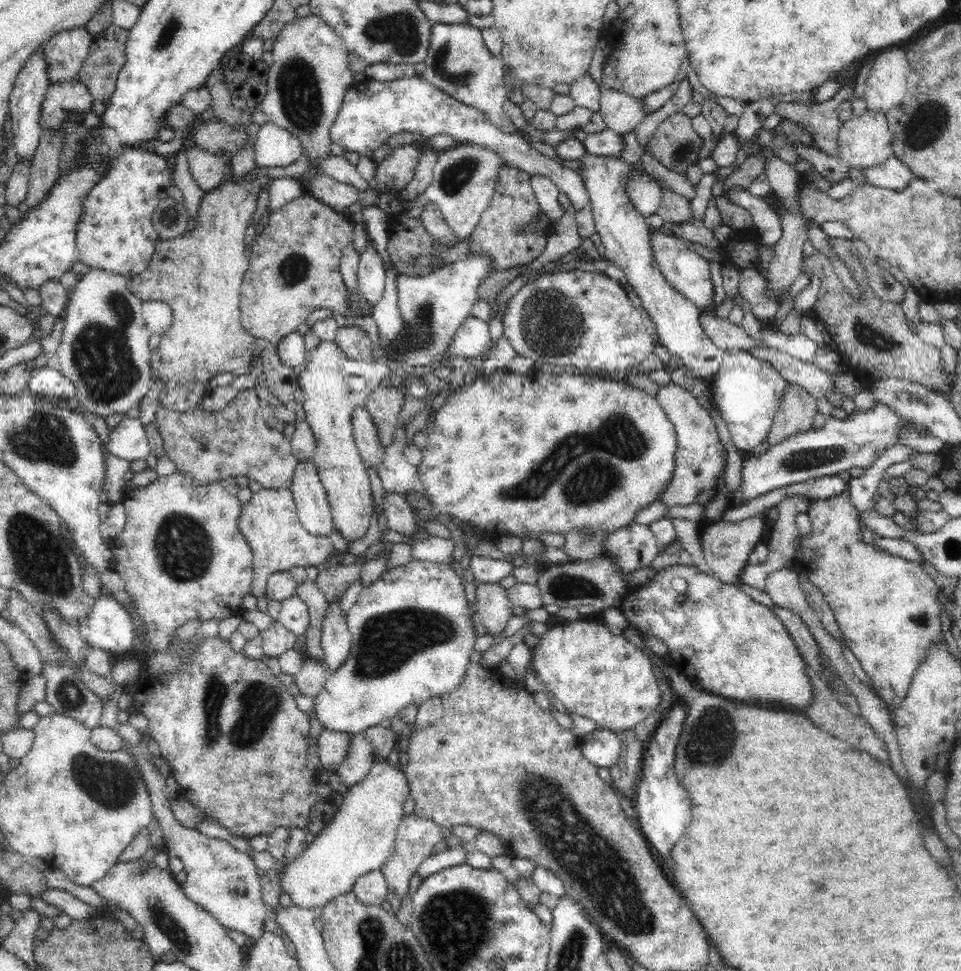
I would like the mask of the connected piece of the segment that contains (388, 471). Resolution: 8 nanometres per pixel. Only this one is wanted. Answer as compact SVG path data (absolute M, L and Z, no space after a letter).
M404 424L396 429L392 444L386 447L384 462L378 468L384 496L386 494L404 495L409 491L416 491L420 495L426 496L417 467L409 464L404 457L403 451L408 443L407 440L407 424Z

